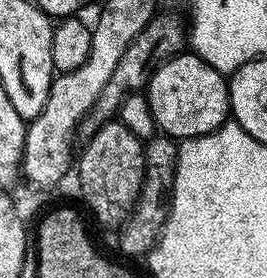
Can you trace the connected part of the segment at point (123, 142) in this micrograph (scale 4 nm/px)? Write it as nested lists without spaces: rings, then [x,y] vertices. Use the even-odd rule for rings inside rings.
[[[113,118],[107,124],[100,125],[95,132],[87,137],[88,145],[84,153],[79,153],[78,168],[80,164],[80,192],[88,203],[88,208],[104,224],[123,225],[128,219],[128,214],[136,204],[140,187],[144,181],[144,144],[126,126],[122,126],[119,119]]]

